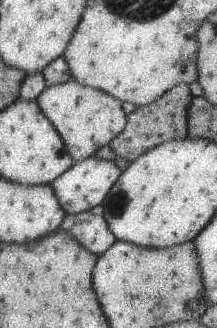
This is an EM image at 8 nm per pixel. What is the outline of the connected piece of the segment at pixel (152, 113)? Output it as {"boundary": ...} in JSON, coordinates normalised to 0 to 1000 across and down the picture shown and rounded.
{"boundary":[[[829,253],[760,274],[691,317],[622,326],[608,341],[581,351],[581,372],[562,396],[493,433],[498,451],[535,479],[571,482],[604,497],[650,466],[756,430],[843,424],[862,415],[862,323],[885,296],[866,259]]]}

